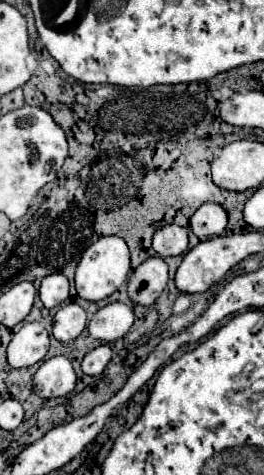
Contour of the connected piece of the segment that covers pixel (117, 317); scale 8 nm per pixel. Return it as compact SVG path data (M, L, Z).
M117 301L101 307L89 321L87 329L93 339L111 343L115 339L121 339L131 329L131 325L133 325L133 309Z

